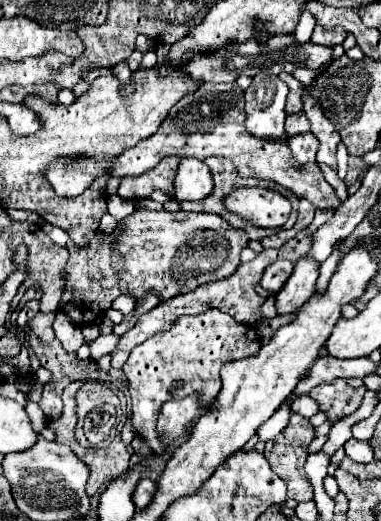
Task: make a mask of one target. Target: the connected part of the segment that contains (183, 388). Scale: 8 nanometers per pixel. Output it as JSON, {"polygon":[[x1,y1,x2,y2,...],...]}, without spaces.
{"polygon":[[211,310,211,312,203,312,199,316,183,316,179,318,177,324,173,324,171,330,161,332,157,336,151,336,149,340,145,340,141,346,135,346,123,366,123,372,129,378,129,394,131,394,131,402,133,402,133,414,131,414,131,424,135,428,135,432,151,446,151,450,155,454,165,454,167,452,167,444,161,442,159,434,157,434,157,416,161,406,167,400,177,400,177,398,185,398,191,394,199,396,201,404,211,404,211,400,215,400,215,396,219,394,221,388,221,378,219,378,219,370,225,362,233,362,239,358,249,358,255,356,261,348,259,342,259,334,253,326,241,326,237,324,233,318,229,318,227,314,219,312,219,310]]}

